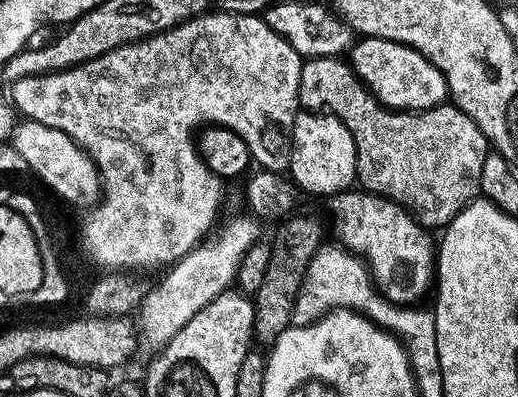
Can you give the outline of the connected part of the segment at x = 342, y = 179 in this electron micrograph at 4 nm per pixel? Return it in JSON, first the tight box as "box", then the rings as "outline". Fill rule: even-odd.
{"box":[287,111,357,198],"outline":[[[298,111],[293,123],[287,172],[300,191],[302,188],[313,196],[332,198],[339,192],[350,191],[357,179],[355,138],[351,130],[347,130],[337,116],[330,116],[324,111]]]}

